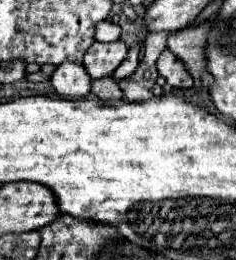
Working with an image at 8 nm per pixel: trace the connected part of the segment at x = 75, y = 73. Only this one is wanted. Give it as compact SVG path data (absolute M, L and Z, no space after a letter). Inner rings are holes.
M63 62L57 66L57 70L51 76L53 88L61 96L69 98L85 98L91 94L91 76L87 76L87 70L83 64L75 62Z

